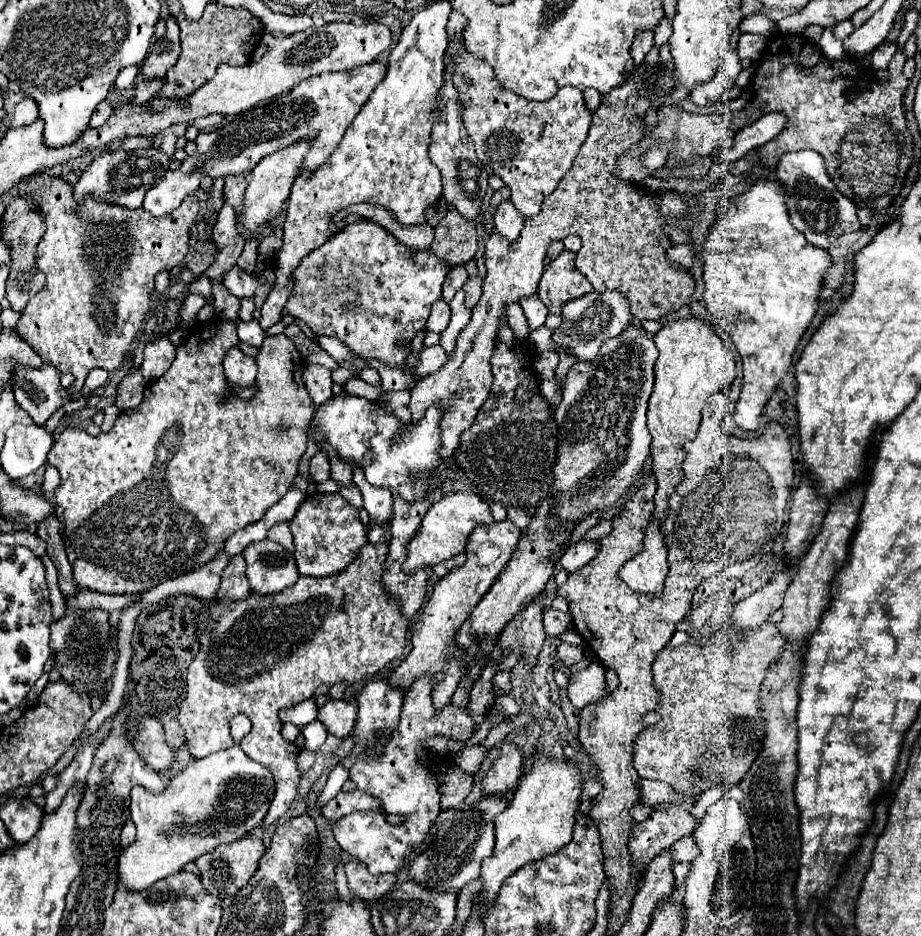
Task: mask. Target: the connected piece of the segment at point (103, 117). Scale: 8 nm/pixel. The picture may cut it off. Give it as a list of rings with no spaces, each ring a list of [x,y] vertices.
[[[105,99],[105,101],[101,101],[97,107],[95,107],[95,111],[93,111],[93,115],[91,115],[91,121],[89,121],[89,127],[93,127],[93,129],[97,129],[97,127],[101,127],[101,125],[105,125],[105,121],[111,117],[111,113],[113,113],[113,109],[111,109],[111,105],[109,105],[109,101]]]

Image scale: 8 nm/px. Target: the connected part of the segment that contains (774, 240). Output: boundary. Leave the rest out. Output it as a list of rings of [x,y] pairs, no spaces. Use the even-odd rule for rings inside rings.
[[[757,179],[741,195],[721,201],[719,217],[709,229],[701,249],[705,307],[715,319],[713,323],[733,337],[737,353],[743,359],[743,389],[737,401],[735,423],[741,429],[753,431],[757,429],[763,405],[787,373],[791,355],[817,311],[817,293],[825,271],[831,267],[831,257],[825,249],[807,243],[807,239],[789,223],[781,185],[779,181],[769,179]]]

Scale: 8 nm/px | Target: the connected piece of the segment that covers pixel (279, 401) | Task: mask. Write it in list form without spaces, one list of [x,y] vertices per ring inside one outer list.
[[[213,319],[207,323],[197,321],[191,327],[191,331],[187,333],[185,341],[177,347],[177,357],[175,357],[173,365],[169,367],[169,371],[145,387],[145,399],[141,401],[141,405],[137,409],[123,411],[117,417],[117,421],[109,433],[89,437],[81,429],[65,429],[57,437],[55,445],[51,447],[51,451],[47,455],[47,461],[53,467],[57,467],[59,475],[61,475],[61,483],[55,489],[55,505],[63,509],[65,551],[69,557],[69,565],[73,569],[73,581],[77,583],[77,587],[87,587],[87,589],[99,591],[99,593],[143,593],[145,589],[151,589],[167,579],[195,571],[195,569],[207,565],[209,561],[213,561],[223,551],[223,545],[229,539],[229,535],[259,521],[263,517],[265,509],[271,507],[273,503],[277,503],[289,491],[291,481],[297,475],[297,463],[301,459],[301,455],[305,453],[305,443],[307,443],[305,427],[309,425],[309,421],[315,413],[315,403],[309,397],[309,391],[303,383],[305,359],[297,351],[295,343],[291,339],[287,339],[283,333],[267,337],[255,357],[257,367],[259,367],[257,393],[251,399],[243,399],[227,385],[225,373],[223,373],[223,359],[225,359],[227,351],[235,345],[237,345],[235,321],[229,321],[229,319]]]

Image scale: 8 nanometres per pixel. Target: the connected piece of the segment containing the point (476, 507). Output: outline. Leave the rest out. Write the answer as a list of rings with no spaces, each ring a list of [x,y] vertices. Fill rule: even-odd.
[[[449,493],[441,501],[435,501],[427,515],[421,521],[421,527],[409,541],[409,551],[407,559],[403,563],[403,571],[407,575],[413,575],[415,569],[419,567],[433,567],[465,549],[469,533],[479,525],[479,523],[491,523],[491,511],[487,503],[477,495],[477,493]]]

